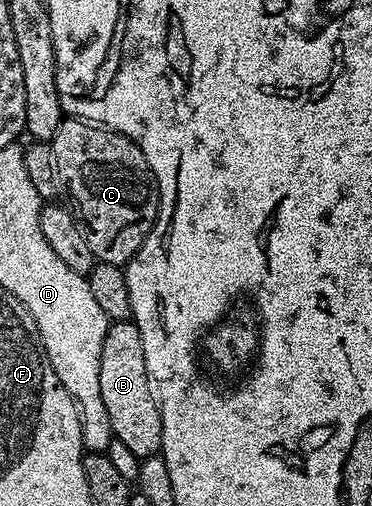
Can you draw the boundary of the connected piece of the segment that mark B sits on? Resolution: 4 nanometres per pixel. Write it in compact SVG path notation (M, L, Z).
M132 320L111 321L104 336L104 352L100 352L100 400L104 400L108 420L112 420L112 432L115 438L118 438L139 460L151 458L161 451L162 413L158 407L156 391L144 364L144 340L140 340L140 332Z

